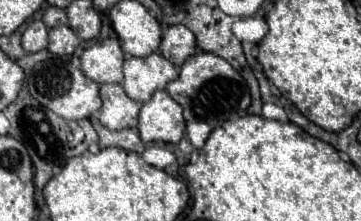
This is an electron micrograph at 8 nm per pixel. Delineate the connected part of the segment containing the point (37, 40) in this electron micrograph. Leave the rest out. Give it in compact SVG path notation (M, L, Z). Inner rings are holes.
M34 20L22 34L22 48L26 52L40 52L48 46L48 28L42 20Z

